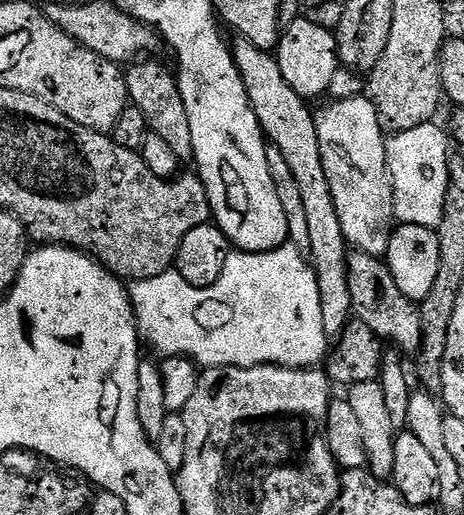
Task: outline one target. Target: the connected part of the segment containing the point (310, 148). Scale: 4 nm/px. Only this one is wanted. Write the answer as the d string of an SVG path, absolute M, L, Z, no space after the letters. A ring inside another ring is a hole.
M245 40L235 41L232 46L234 63L238 66L238 75L244 80L244 88L248 92L250 107L256 112L256 120L262 128L269 145L280 148L280 156L292 171L296 185L300 188L300 197L304 203L304 217L308 220L308 261L314 271L320 288L320 312L324 316L324 332L327 336L337 336L351 321L350 285L348 284L348 243L340 228L340 216L336 212L336 200L332 196L332 184L328 184L328 176L324 172L324 160L320 156L320 140L316 136L315 111L309 110L307 99L301 98L284 80L284 72L280 72L280 64L273 53L256 48Z

